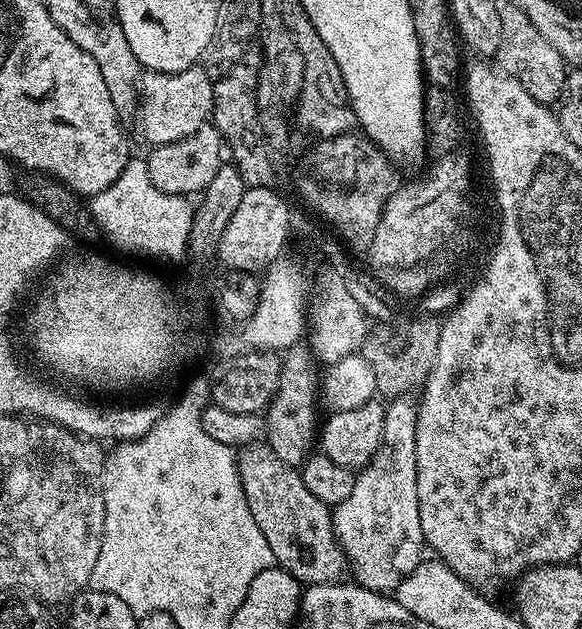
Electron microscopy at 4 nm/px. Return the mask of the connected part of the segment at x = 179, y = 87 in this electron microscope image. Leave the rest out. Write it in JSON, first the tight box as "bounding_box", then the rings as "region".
{"bounding_box":[137,65,215,147],"region":[[[202,65],[188,66],[181,72],[166,74],[147,70],[139,79],[137,119],[152,147],[164,146],[193,136],[208,125],[215,109],[215,85]]]}

